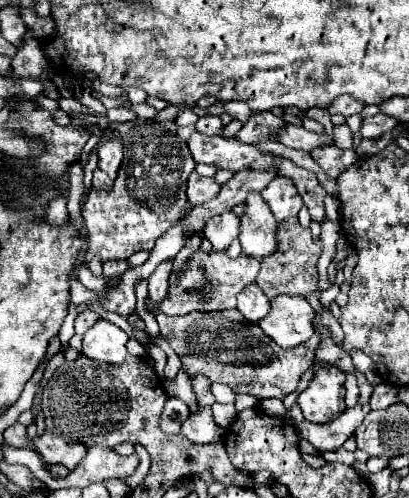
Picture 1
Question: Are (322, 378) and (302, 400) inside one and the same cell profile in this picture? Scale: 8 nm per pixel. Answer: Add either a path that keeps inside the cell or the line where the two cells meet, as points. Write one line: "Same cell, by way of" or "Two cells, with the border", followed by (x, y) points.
Same cell, by way of (314, 389)

